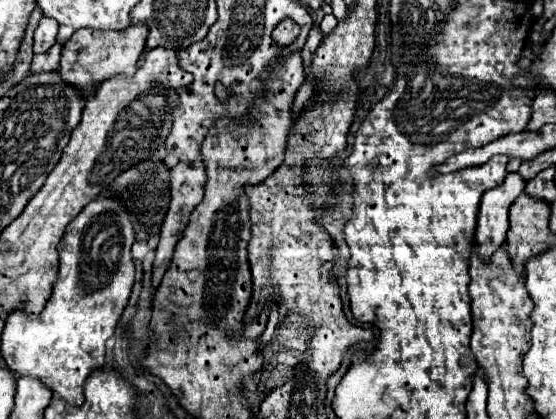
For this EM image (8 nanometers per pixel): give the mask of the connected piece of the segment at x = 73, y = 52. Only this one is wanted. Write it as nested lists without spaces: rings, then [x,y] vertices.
[[[131,24],[123,32],[109,32],[109,30],[91,30],[83,28],[71,36],[71,40],[63,46],[61,52],[61,64],[59,72],[63,76],[63,82],[77,88],[83,98],[87,98],[95,88],[113,78],[113,76],[127,76],[131,78],[137,70],[137,60],[145,48],[147,38],[147,26],[145,24]]]

